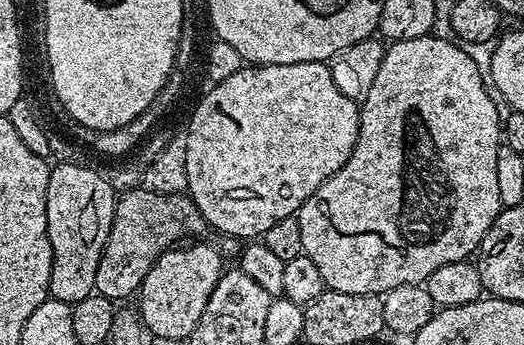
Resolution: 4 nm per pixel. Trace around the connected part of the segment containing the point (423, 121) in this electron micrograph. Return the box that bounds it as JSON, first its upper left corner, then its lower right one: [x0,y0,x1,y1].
[297,34,505,296]

